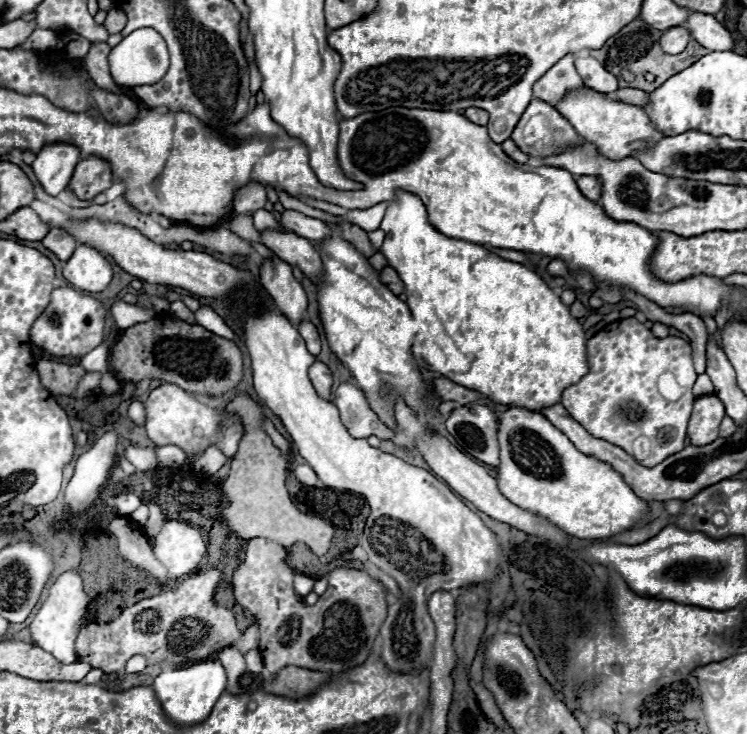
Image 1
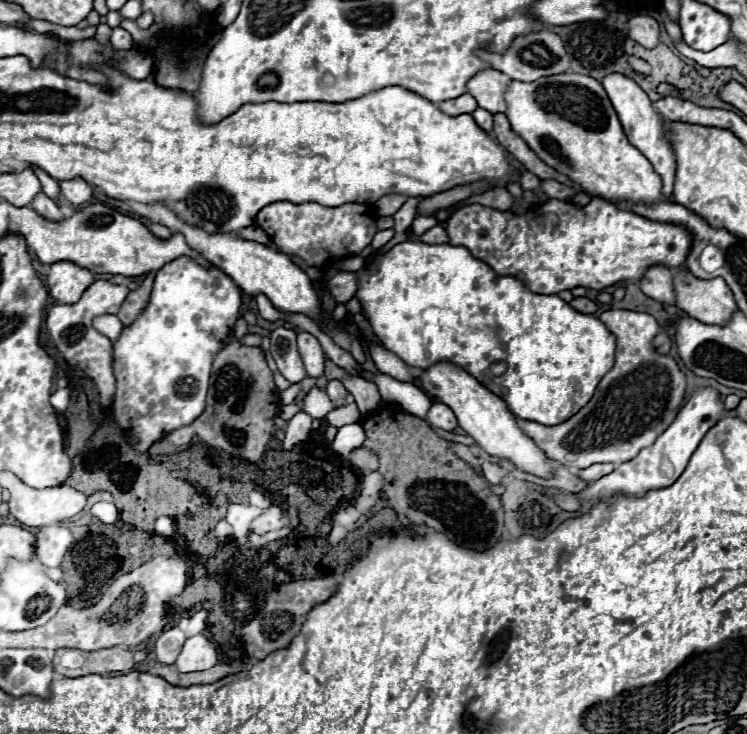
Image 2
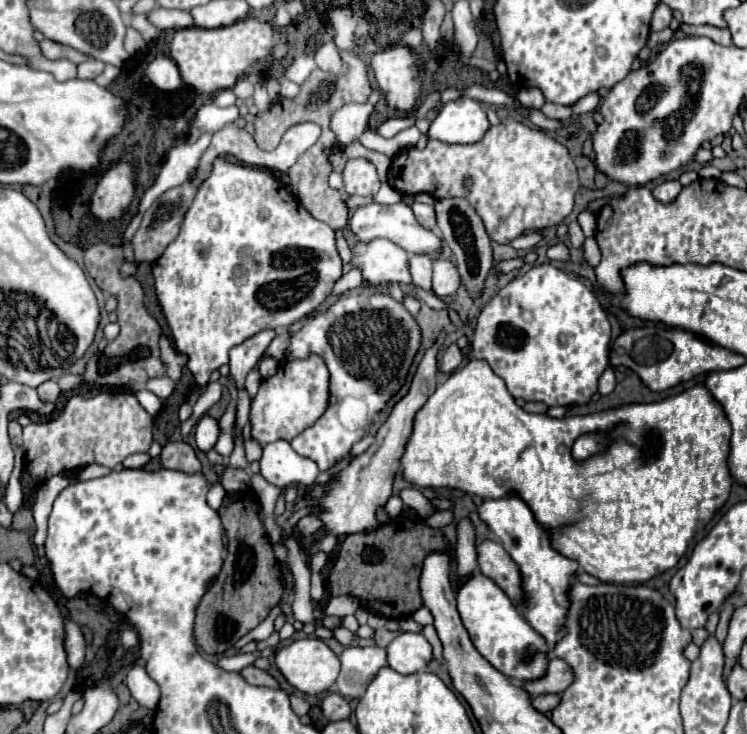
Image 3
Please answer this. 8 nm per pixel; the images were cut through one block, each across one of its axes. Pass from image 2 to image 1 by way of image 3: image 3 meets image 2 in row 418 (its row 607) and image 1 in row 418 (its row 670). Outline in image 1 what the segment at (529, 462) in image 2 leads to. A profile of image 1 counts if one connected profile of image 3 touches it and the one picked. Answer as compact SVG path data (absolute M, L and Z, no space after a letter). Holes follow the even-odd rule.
M510 408L500 414L500 466L498 488L516 506L536 512L570 536L604 540L636 528L650 512L648 502L638 498L620 472L608 462L582 454L542 414Z

